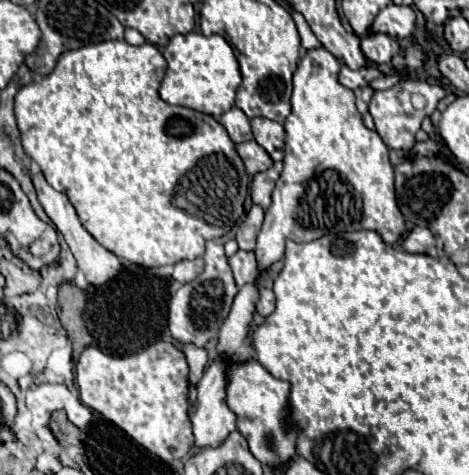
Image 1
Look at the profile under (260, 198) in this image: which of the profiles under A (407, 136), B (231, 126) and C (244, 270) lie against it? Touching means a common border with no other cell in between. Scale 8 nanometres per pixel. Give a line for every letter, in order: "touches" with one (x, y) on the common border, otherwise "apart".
A: apart
B: apart
C: apart

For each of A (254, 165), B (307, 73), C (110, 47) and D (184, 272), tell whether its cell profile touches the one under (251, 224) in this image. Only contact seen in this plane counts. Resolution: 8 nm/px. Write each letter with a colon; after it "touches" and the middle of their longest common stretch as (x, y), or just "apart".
A: apart
B: touches (259, 231)
C: touches (239, 221)
D: apart

